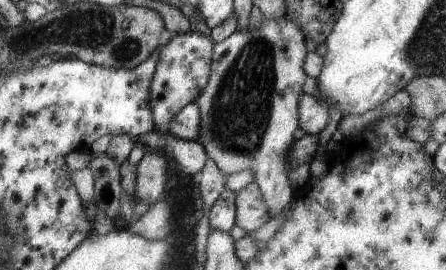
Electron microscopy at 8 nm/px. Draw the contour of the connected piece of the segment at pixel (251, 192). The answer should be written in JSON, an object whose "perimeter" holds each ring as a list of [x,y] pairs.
{"perimeter":[[[254,181],[236,193],[236,225],[246,233],[255,232],[270,220],[270,207]]]}

